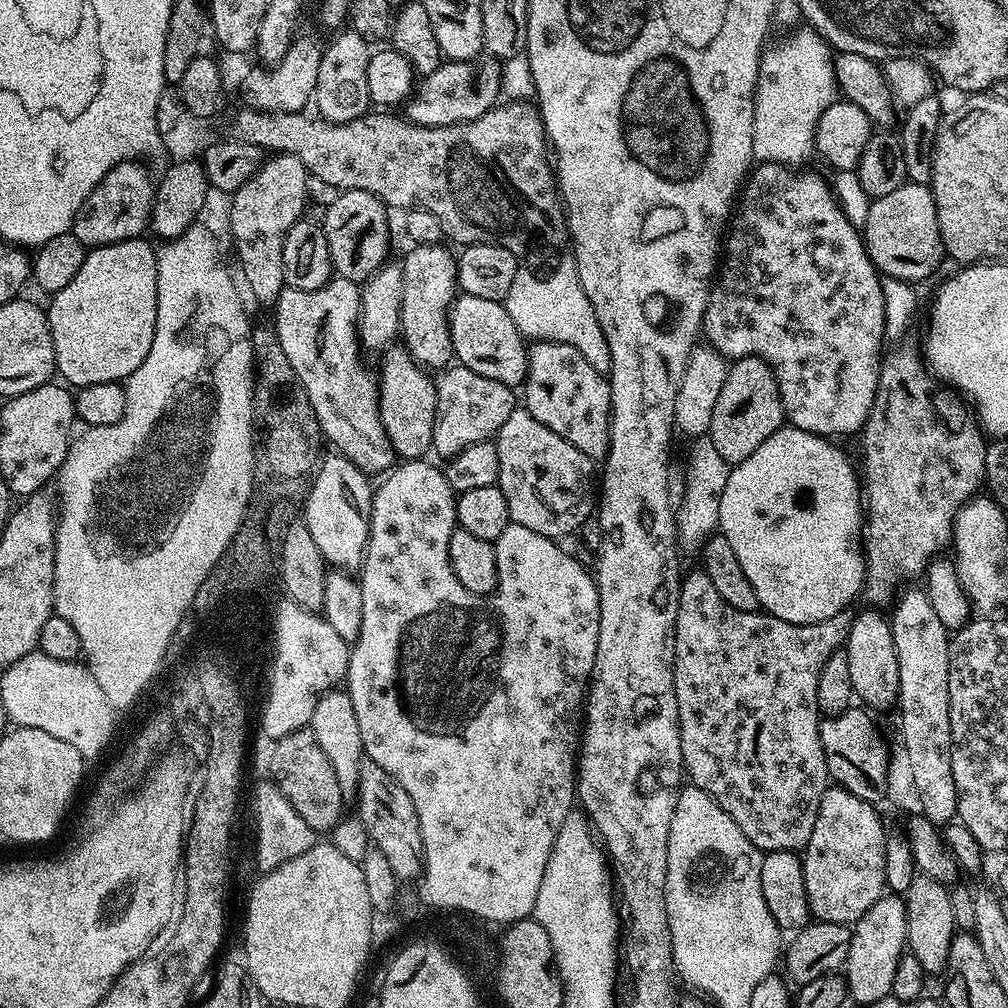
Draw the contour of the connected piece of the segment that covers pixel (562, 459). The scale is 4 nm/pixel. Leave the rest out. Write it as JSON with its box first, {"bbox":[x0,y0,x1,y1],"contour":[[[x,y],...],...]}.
{"bbox":[494,410,598,537],"contour":[[[517,410],[502,422],[496,431],[494,443],[498,450],[498,478],[496,484],[502,490],[508,507],[508,518],[511,523],[526,526],[526,530],[534,530],[534,534],[557,537],[571,532],[579,533],[582,522],[593,515],[594,505],[598,500],[598,480],[592,477],[593,460],[578,446],[570,446],[566,438],[558,438],[554,430],[542,426],[538,418],[534,418],[526,410]]]}

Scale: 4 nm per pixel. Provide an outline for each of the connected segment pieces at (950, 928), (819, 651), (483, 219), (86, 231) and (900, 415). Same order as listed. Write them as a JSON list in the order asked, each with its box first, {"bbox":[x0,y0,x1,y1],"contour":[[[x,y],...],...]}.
[{"bbox":[902,874,957,974],"contour":[[[917,874],[910,882],[908,891],[902,899],[906,906],[907,951],[918,958],[918,964],[926,974],[943,973],[948,967],[950,942],[957,935],[956,908],[952,905],[952,896],[948,893],[949,885],[942,880],[935,880],[923,874]]]},{"bbox":[674,570,853,853],"contour":[[[702,570],[696,572],[685,571],[680,582],[678,594],[678,622],[676,623],[676,637],[674,638],[674,694],[678,702],[678,718],[680,719],[680,741],[682,742],[682,758],[687,779],[695,787],[701,788],[707,796],[714,798],[734,822],[738,822],[738,830],[754,842],[754,846],[761,852],[794,852],[803,853],[810,842],[810,834],[814,834],[814,822],[818,818],[818,806],[822,794],[830,787],[830,777],[826,758],[820,741],[820,722],[822,713],[818,706],[818,674],[822,674],[822,666],[834,653],[841,651],[848,643],[848,631],[852,625],[853,613],[845,610],[834,618],[826,618],[822,622],[813,624],[795,624],[786,622],[777,616],[770,616],[763,610],[747,612],[734,610],[726,598],[721,598],[718,590],[714,590],[710,578]]]},{"bbox":[231,102,569,254],"contour":[[[504,102],[481,118],[450,126],[422,126],[406,118],[372,115],[365,114],[345,124],[329,124],[323,118],[316,118],[312,124],[316,136],[308,137],[308,120],[304,112],[263,112],[240,106],[232,120],[231,135],[243,144],[297,156],[309,176],[323,178],[334,185],[341,184],[343,191],[369,191],[389,209],[430,210],[430,214],[442,222],[445,237],[449,241],[457,240],[460,246],[497,244],[520,254],[535,240],[552,248],[569,243],[568,218],[564,215],[555,171],[548,159],[550,146],[539,109],[533,103]]]},{"bbox":[71,160,154,249],"contour":[[[127,160],[114,166],[94,186],[90,198],[82,202],[78,214],[72,223],[71,233],[82,242],[85,249],[101,248],[107,244],[117,244],[123,240],[134,240],[145,235],[152,218],[154,203],[154,176],[143,168],[143,163]]]},{"bbox":[862,344,986,606],"contour":[[[900,344],[890,352],[880,365],[874,406],[862,429],[862,490],[866,495],[866,567],[862,596],[872,606],[891,605],[901,591],[904,576],[919,577],[943,553],[940,551],[951,545],[958,510],[981,491],[986,462],[986,436],[975,415],[955,391],[938,386],[926,367],[921,349],[917,345],[915,348],[912,344]]]}]

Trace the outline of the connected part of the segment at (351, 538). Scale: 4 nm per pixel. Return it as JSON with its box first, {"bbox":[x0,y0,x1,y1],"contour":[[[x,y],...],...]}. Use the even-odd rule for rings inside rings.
{"bbox":[302,454,374,570],"contour":[[[339,454],[331,455],[319,461],[311,477],[302,519],[310,530],[310,538],[314,538],[314,546],[318,546],[329,565],[340,570],[356,570],[364,563],[364,549],[368,547],[368,516],[372,513],[374,488],[371,483],[368,485],[369,477],[354,462]]]}

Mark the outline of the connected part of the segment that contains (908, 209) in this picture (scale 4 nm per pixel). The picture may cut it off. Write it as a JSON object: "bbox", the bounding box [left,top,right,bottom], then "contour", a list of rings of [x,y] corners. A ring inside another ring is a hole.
{"bbox":[862,182,946,282],"contour":[[[905,182],[902,186],[898,186],[898,190],[893,190],[890,194],[882,194],[875,197],[868,205],[868,213],[866,214],[866,222],[862,229],[864,237],[864,248],[868,252],[868,256],[872,260],[872,264],[883,273],[884,276],[893,276],[896,280],[906,280],[909,282],[917,282],[916,280],[924,280],[936,267],[940,264],[940,259],[945,259],[946,253],[942,246],[942,234],[938,230],[938,210],[934,206],[934,198],[932,197],[932,189],[926,184],[914,184]]]}

